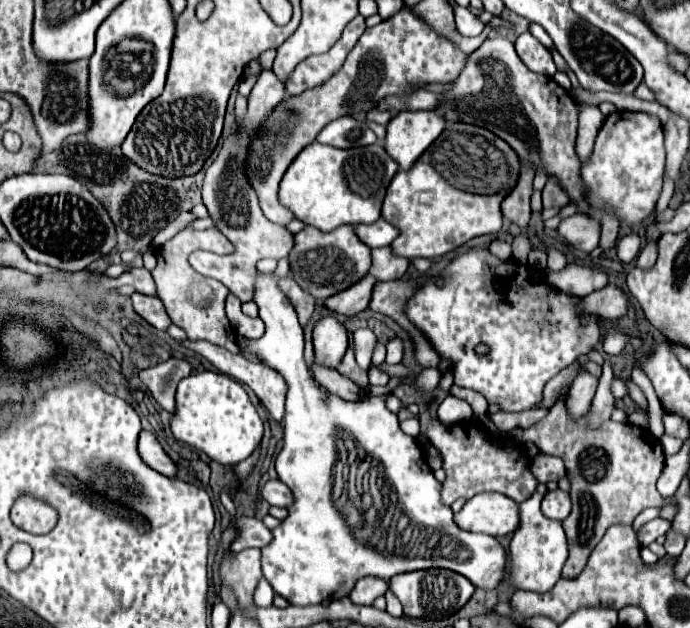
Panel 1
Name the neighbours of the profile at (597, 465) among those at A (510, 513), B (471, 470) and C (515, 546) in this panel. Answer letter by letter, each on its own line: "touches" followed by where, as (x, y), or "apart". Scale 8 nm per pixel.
A: apart
B: touches (495, 435)
C: touches (567, 547)

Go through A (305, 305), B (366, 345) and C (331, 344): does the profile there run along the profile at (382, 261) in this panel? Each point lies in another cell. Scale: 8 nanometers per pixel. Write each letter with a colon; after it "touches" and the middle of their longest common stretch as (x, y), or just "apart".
A: apart
B: apart
C: apart

